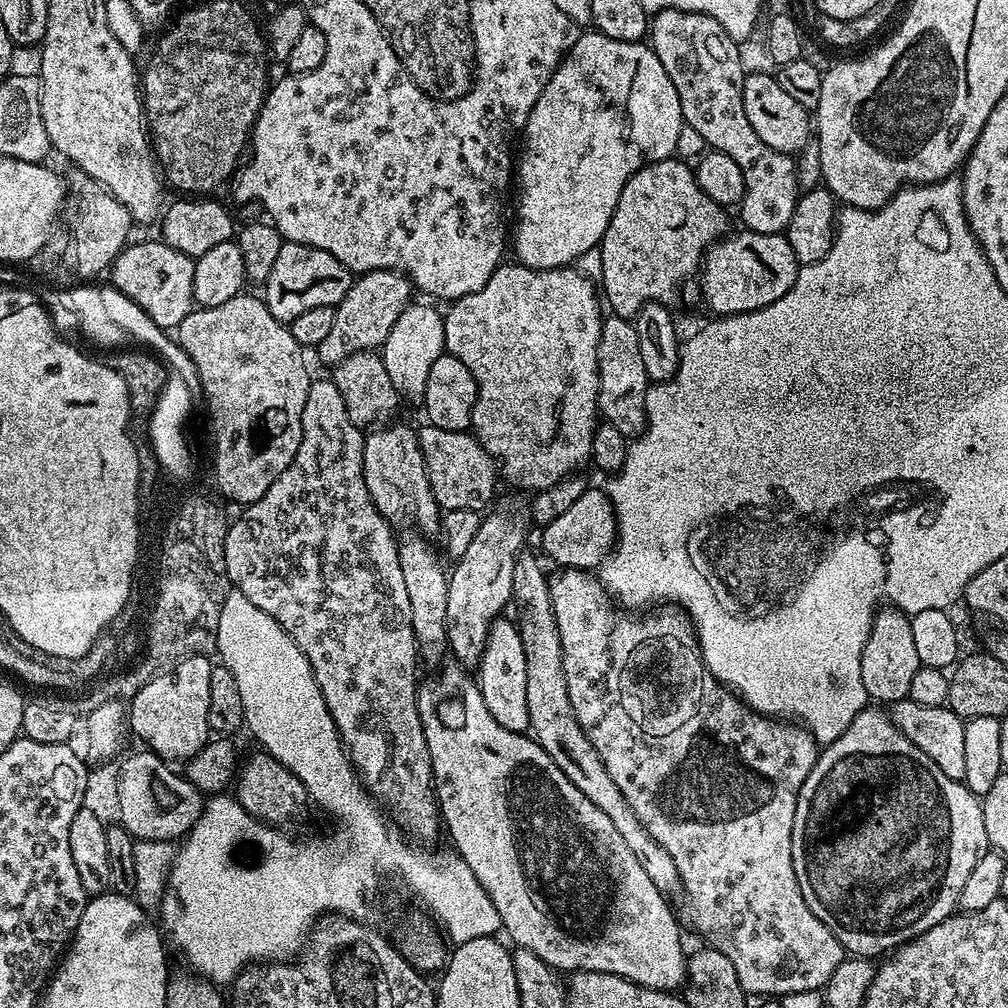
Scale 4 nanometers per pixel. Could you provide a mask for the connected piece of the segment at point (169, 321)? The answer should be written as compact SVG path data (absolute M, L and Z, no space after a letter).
M163 239L129 243L116 255L110 269L110 284L130 298L162 329L179 329L182 318L194 311L195 259L174 250Z

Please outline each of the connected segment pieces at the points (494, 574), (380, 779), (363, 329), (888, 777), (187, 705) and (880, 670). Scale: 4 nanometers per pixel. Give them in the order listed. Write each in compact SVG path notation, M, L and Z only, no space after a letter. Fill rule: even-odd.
M514 497L504 500L505 508L497 512L489 511L481 519L478 534L466 554L462 554L450 568L448 589L446 590L446 645L452 652L451 659L465 670L472 670L479 665L490 626L500 612L512 602L514 586L514 562L516 556L525 547L524 535L530 527L529 509L526 504Z
M330 378L313 379L310 394L306 394L306 406L302 410L302 442L298 442L298 454L294 454L290 466L286 466L286 470L282 470L278 478L274 478L274 486L270 486L270 490L266 490L262 498L247 505L241 511L244 513L237 520L233 519L228 525L228 531L223 533L222 547L226 550L228 583L235 591L246 594L246 598L250 598L250 602L254 602L258 610L266 610L269 620L273 620L277 628L286 630L286 634L290 634L292 643L298 646L302 654L306 654L312 667L312 676L318 682L318 690L322 690L326 710L330 710L330 718L334 718L334 726L338 730L340 741L344 744L345 753L352 759L352 766L356 770L356 775L360 777L360 783L372 795L373 800L383 805L391 823L409 837L417 836L420 840L432 840L439 832L441 835L442 821L440 807L436 805L436 790L432 786L430 750L426 746L426 734L422 730L422 718L418 714L416 701L418 645L410 622L410 594L406 594L402 566L398 566L397 533L393 525L374 506L370 490L366 490L364 438L365 433L357 428L354 422L350 422L350 414L346 414L346 402L342 402L342 394L338 394L336 383Z
M374 270L357 275L350 290L335 305L334 326L318 346L321 362L334 366L350 358L350 354L383 349L390 330L394 330L394 322L398 322L398 314L408 308L413 296L412 282L403 272Z
M866 706L856 715L854 722L833 744L827 745L817 755L816 764L810 770L806 782L802 782L802 790L798 794L798 806L794 810L794 834L792 835L792 857L794 858L794 874L798 878L798 886L802 890L802 898L806 898L806 906L814 910L814 914L838 938L845 953L856 958L877 958L891 953L920 936L930 926L938 926L947 916L957 911L962 885L966 877L978 866L978 862L990 850L986 838L986 825L982 823L981 797L973 794L964 783L954 778L946 778L942 770L910 738L906 738L892 725L891 715L876 706Z
M188 656L185 660L177 660L171 665L169 672L160 670L142 686L135 697L130 700L126 712L126 720L130 732L140 740L145 740L147 747L165 762L187 762L191 760L202 746L210 739L208 715L210 714L210 670L213 661L208 656Z
M884 606L872 619L872 629L866 638L860 663L860 681L866 686L869 697L884 706L891 706L900 700L908 699L910 681L919 670L918 653L911 634L911 619L895 606Z

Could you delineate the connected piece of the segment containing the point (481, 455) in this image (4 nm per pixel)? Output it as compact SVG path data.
M429 423L423 427L418 432L420 449L426 462L430 490L441 509L475 512L487 509L496 492L496 476L498 480L498 465L489 452L476 441L471 431L442 430Z

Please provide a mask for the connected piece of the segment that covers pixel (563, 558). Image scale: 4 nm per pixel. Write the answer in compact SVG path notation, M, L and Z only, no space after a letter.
M589 487L558 518L542 528L539 551L549 556L560 568L599 569L616 544L616 511L605 491Z

